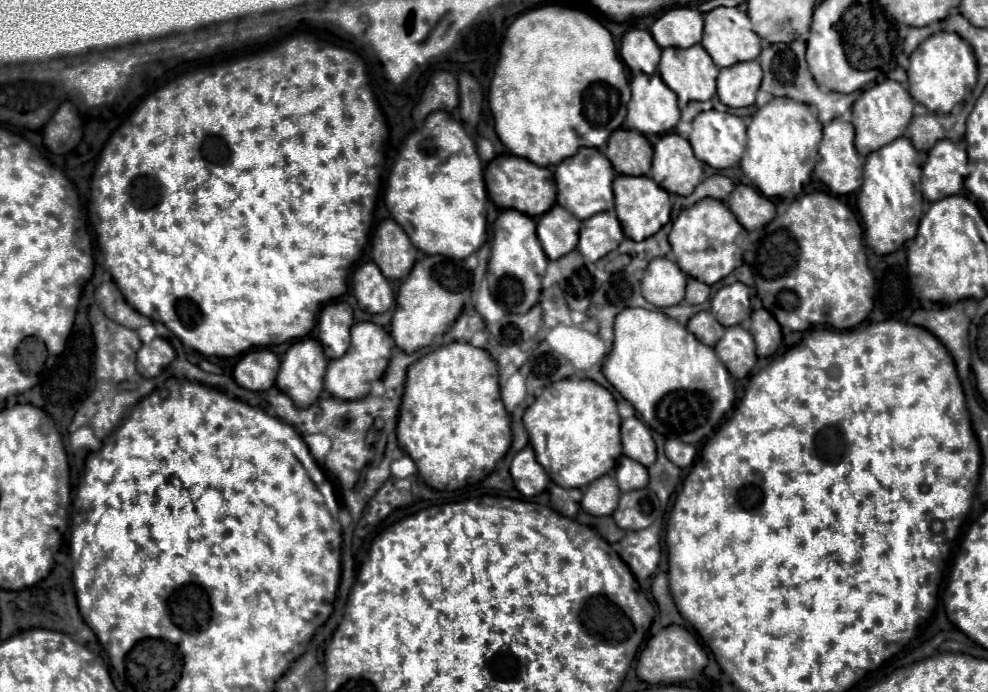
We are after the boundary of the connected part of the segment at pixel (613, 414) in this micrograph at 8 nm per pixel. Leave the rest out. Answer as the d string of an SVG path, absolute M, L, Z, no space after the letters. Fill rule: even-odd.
M566 378L546 386L540 398L524 412L524 426L536 458L562 488L584 488L614 470L618 456L622 456L620 422L610 390L586 378Z

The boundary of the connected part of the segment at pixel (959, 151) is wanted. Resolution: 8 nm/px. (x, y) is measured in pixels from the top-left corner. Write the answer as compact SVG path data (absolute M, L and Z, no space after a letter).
M936 142L928 152L922 172L922 194L926 200L936 202L946 196L958 194L966 178L966 146L962 142Z

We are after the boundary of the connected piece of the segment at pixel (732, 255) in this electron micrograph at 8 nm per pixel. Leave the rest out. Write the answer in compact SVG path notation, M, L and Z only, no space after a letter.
M704 198L682 214L672 224L668 242L676 256L676 264L690 276L704 284L716 284L736 268L736 236L744 228L722 200Z

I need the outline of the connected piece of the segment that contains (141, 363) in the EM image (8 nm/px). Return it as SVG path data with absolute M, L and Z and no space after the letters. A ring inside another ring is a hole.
M154 338L150 344L142 344L138 350L138 360L136 368L144 378L154 378L158 376L172 360L176 358L174 348L168 344L164 338Z

